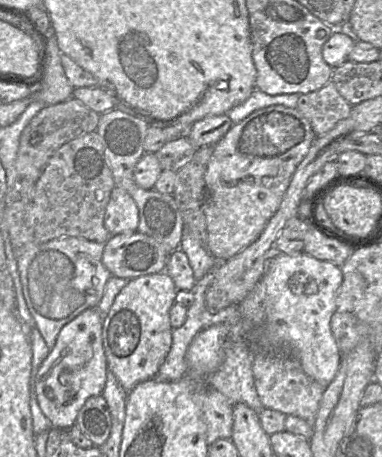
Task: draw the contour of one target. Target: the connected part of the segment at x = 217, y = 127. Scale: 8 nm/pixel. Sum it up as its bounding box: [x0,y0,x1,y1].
[188,114,233,148]

